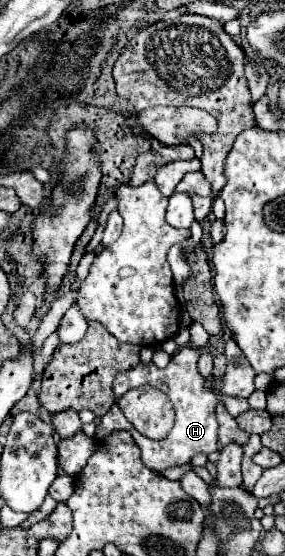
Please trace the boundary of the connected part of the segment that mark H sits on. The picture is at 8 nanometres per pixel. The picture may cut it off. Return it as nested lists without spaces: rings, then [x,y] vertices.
[[[185,345],[181,347],[177,353],[171,355],[171,361],[167,367],[159,369],[155,363],[139,363],[133,369],[127,371],[117,371],[115,373],[115,381],[113,381],[113,395],[115,399],[119,399],[125,391],[133,389],[133,387],[143,387],[143,385],[151,385],[161,389],[175,407],[175,427],[171,429],[171,433],[161,439],[161,441],[153,441],[149,437],[141,437],[141,433],[127,421],[127,417],[123,415],[123,411],[117,407],[117,403],[113,403],[113,407],[101,417],[101,425],[97,427],[95,437],[99,441],[103,441],[105,437],[109,437],[113,431],[125,429],[133,435],[135,443],[141,449],[141,459],[143,463],[155,471],[155,473],[163,473],[165,469],[183,465],[183,463],[191,463],[191,459],[199,453],[209,455],[213,451],[217,451],[217,421],[215,421],[215,407],[219,403],[219,393],[221,393],[221,381],[223,377],[213,377],[213,387],[205,387],[205,377],[199,375],[197,371],[197,359],[199,359],[201,351],[193,345]]]

